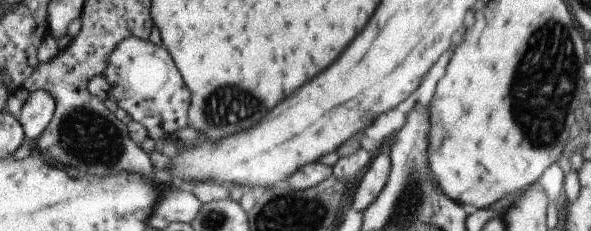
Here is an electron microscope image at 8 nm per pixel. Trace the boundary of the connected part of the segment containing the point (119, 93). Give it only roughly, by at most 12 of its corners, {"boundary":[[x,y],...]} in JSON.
{"boundary":[[135,37],[101,73],[148,138],[188,126],[189,92],[169,53]]}

